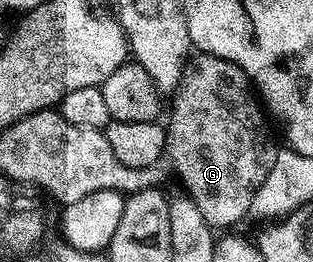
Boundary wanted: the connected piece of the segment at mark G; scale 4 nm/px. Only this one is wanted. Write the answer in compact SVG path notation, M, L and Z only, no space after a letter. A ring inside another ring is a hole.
M194 53L186 60L186 68L182 70L169 103L171 115L170 123L168 122L168 157L170 155L174 161L174 169L186 186L183 187L185 194L196 201L200 213L204 213L204 221L211 228L233 228L230 227L233 223L238 223L245 215L251 214L253 198L261 183L268 177L280 150L279 144L274 144L274 139L270 136L263 104L250 78L232 61L215 55Z

